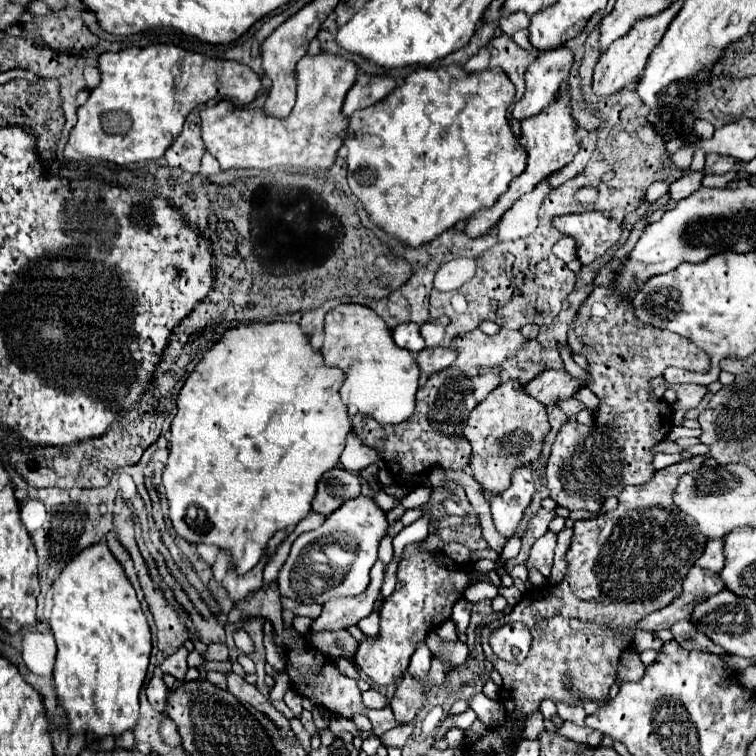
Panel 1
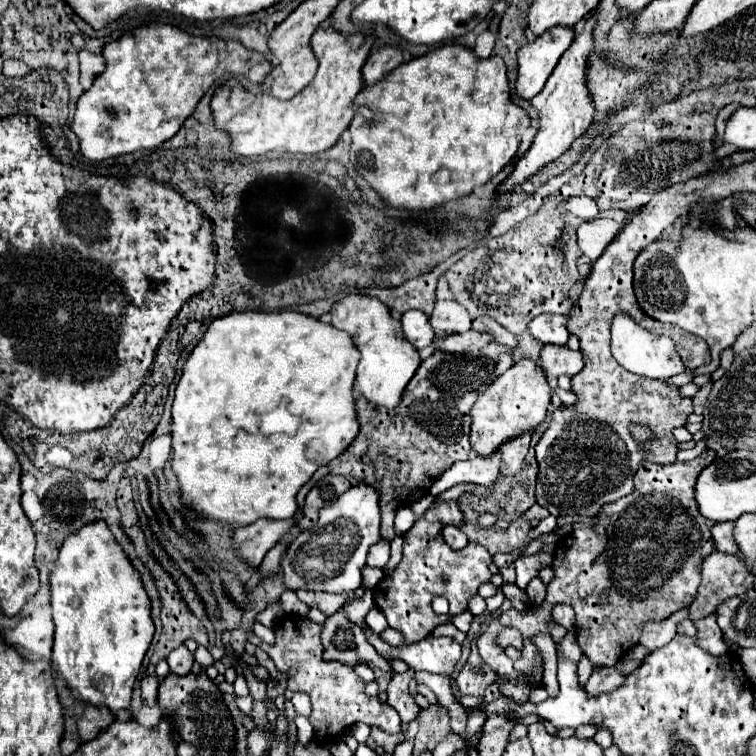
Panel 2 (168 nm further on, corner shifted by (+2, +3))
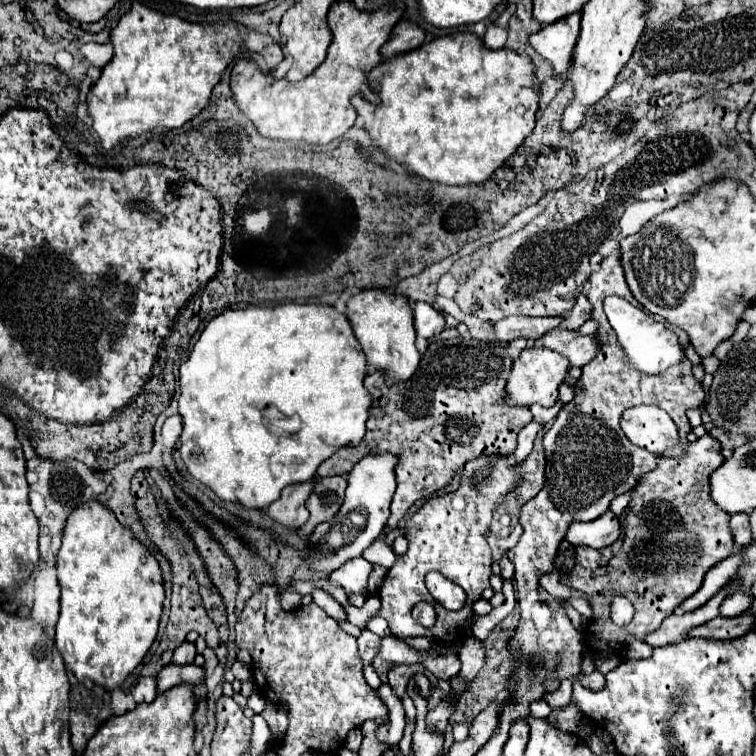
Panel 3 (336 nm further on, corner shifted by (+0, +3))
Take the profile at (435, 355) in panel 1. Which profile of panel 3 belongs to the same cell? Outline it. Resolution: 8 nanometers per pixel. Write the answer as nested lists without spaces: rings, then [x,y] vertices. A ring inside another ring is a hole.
[[[509,316],[495,322],[495,340],[511,342],[515,338],[541,338],[545,332],[557,328],[561,318],[525,318]]]

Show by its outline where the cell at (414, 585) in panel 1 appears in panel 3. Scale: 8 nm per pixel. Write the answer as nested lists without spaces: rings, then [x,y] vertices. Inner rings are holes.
[[[477,458],[465,466],[461,488],[453,494],[435,496],[427,500],[407,522],[407,540],[409,550],[405,556],[397,556],[395,566],[385,574],[383,586],[379,588],[379,600],[381,610],[379,616],[383,616],[389,622],[389,630],[393,636],[409,638],[409,636],[425,636],[427,628],[417,624],[411,616],[411,608],[425,600],[429,602],[437,612],[437,622],[431,628],[431,636],[441,642],[453,642],[461,636],[461,624],[465,618],[473,612],[473,602],[481,598],[483,590],[489,588],[491,578],[491,548],[485,540],[485,530],[491,524],[493,508],[503,500],[503,496],[515,488],[517,484],[517,466],[509,466],[505,458]],[[453,500],[463,500],[463,508],[455,508]],[[431,570],[439,570],[445,576],[451,576],[451,582],[457,582],[465,594],[465,606],[461,610],[447,610],[439,602],[433,600],[429,590],[425,588],[425,576]]]

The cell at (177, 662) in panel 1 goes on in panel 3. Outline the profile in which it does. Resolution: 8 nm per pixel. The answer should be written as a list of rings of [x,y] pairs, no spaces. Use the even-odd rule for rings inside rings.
[[[183,642],[179,648],[175,648],[173,652],[173,662],[183,666],[183,664],[191,664],[195,658],[195,644],[189,644],[189,642]]]

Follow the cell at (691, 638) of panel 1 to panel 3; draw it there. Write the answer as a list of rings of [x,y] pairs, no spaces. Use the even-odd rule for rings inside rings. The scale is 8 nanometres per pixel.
[[[733,594],[733,598],[723,600],[723,604],[719,608],[719,614],[725,618],[739,616],[745,612],[745,606],[749,606],[751,600],[753,600],[753,596],[745,598],[745,594]]]

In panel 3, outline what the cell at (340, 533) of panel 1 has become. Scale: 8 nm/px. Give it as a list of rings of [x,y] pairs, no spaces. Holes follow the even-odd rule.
[[[363,458],[357,462],[357,466],[349,472],[349,486],[345,492],[345,500],[339,508],[339,512],[329,520],[319,524],[313,534],[309,536],[307,548],[303,550],[303,556],[309,556],[311,570],[319,574],[331,574],[333,570],[341,568],[345,562],[349,562],[355,556],[361,556],[365,548],[371,546],[371,542],[381,534],[385,528],[391,512],[391,500],[395,494],[395,458]]]

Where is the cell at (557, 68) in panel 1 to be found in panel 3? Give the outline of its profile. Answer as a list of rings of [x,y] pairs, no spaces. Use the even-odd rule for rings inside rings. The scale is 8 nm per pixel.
[[[581,14],[561,18],[561,22],[553,22],[553,26],[545,26],[529,38],[529,44],[535,48],[535,52],[553,66],[555,76],[561,76],[565,70],[569,70],[571,50],[577,42],[579,16]]]

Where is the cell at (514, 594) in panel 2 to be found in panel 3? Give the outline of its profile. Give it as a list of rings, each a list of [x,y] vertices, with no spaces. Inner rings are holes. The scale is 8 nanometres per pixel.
[[[561,682],[561,686],[559,686],[555,692],[545,694],[543,698],[545,698],[545,702],[547,702],[553,710],[565,708],[565,706],[569,704],[569,700],[571,700],[571,686],[569,686],[569,682]]]

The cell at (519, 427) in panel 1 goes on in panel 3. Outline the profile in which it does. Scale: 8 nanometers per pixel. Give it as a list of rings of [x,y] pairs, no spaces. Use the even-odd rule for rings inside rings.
[[[525,348],[519,354],[519,358],[513,362],[509,380],[505,384],[505,404],[515,408],[531,408],[533,404],[539,404],[545,408],[553,406],[559,396],[557,388],[565,380],[567,370],[569,370],[569,364],[561,354],[545,348]]]

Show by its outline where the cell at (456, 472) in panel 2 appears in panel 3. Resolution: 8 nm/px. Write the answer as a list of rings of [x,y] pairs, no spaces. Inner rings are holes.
[[[529,422],[529,424],[519,432],[519,436],[517,436],[517,448],[515,448],[515,452],[509,456],[509,464],[521,464],[521,462],[529,456],[531,448],[533,448],[533,440],[535,440],[535,436],[537,436],[537,432],[539,432],[541,428],[543,428],[543,426],[537,424],[537,422]]]

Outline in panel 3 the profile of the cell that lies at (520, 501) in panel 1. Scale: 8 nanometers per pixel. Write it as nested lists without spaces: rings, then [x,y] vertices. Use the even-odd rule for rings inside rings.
[[[557,401],[554,406],[551,406],[550,408],[544,408],[543,406],[539,406],[539,404],[533,404],[530,411],[533,414],[533,420],[535,420],[535,422],[547,424],[548,421],[555,420],[560,409],[561,403]]]

